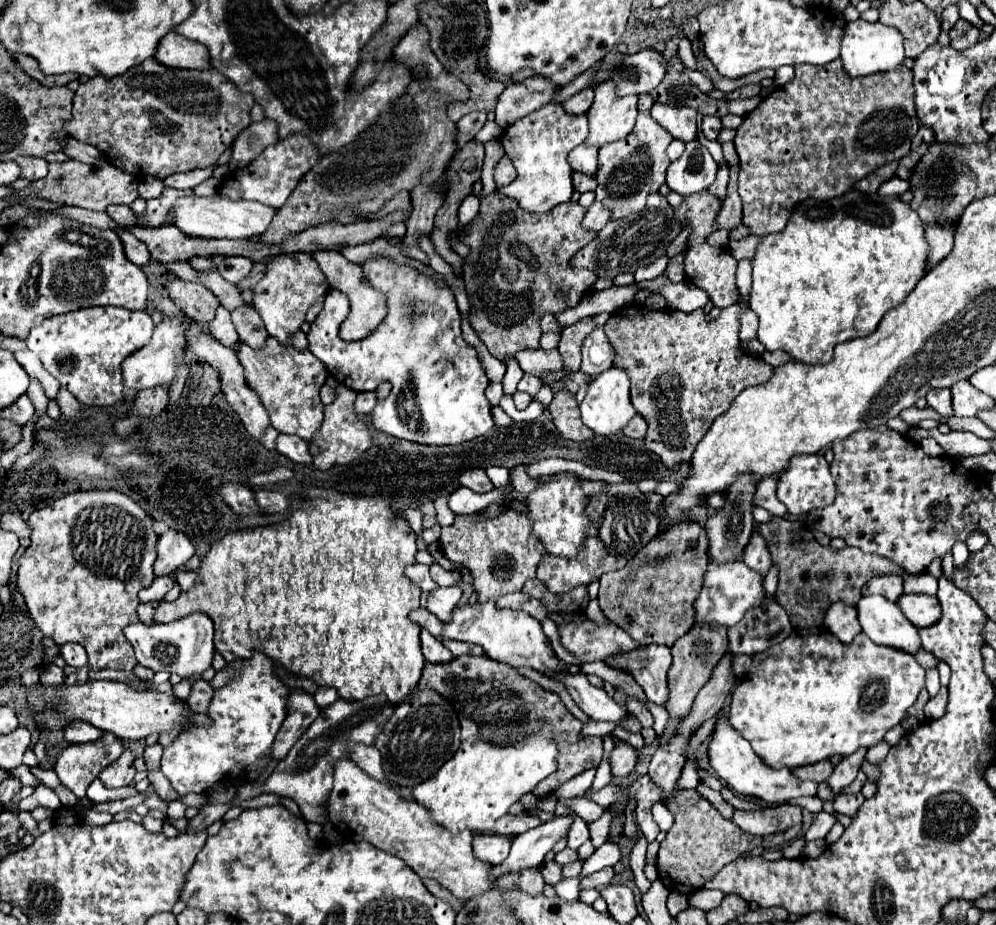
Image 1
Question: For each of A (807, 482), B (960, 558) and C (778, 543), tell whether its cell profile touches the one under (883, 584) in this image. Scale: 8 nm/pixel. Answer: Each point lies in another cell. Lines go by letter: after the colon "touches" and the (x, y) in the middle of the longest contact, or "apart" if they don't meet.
A: apart
B: apart
C: touches (874, 576)

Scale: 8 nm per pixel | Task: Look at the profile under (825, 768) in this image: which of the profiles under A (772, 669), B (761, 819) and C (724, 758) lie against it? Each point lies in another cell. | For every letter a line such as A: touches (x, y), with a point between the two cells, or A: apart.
A: touches (809, 764)
B: apart
C: touches (801, 779)

